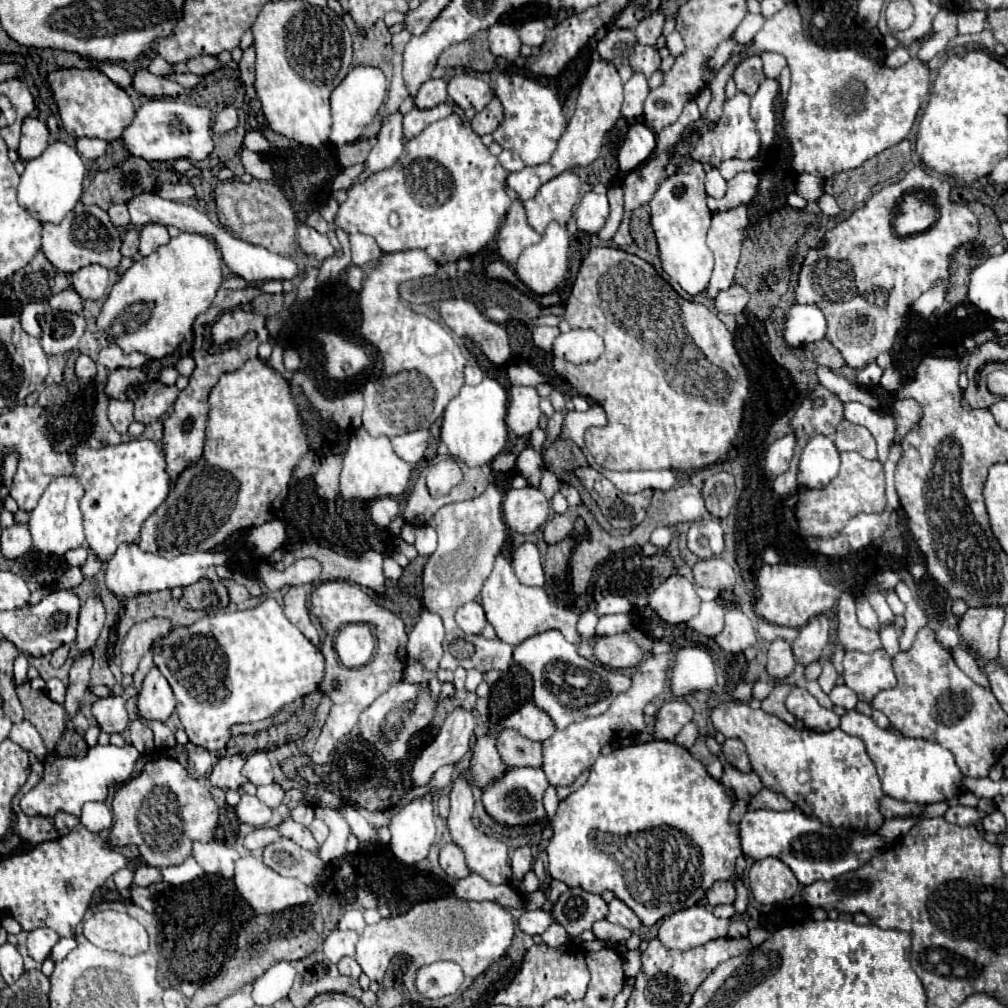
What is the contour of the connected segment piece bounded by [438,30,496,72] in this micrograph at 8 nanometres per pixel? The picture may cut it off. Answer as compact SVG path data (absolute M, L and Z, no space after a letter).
M480 30L468 40L446 48L438 64L444 68L464 66L464 68L470 68L472 72L484 72L492 68L494 60L496 58L488 50L488 30Z

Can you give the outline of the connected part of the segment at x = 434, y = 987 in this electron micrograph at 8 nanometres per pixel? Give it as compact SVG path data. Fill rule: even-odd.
M434 962L418 968L414 986L422 998L438 1000L460 990L464 982L464 972L454 962Z

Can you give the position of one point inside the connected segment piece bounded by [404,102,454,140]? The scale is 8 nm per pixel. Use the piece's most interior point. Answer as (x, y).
(416, 119)

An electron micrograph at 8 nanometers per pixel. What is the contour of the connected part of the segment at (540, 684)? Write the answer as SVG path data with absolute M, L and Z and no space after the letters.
M558 630L542 632L538 636L532 636L530 640L524 640L514 648L514 660L530 672L534 680L534 704L548 712L558 730L566 728L570 722L604 714L612 700L620 692L626 692L632 684L628 676L608 670L600 664L592 664L590 660L578 656L576 646L570 644Z

